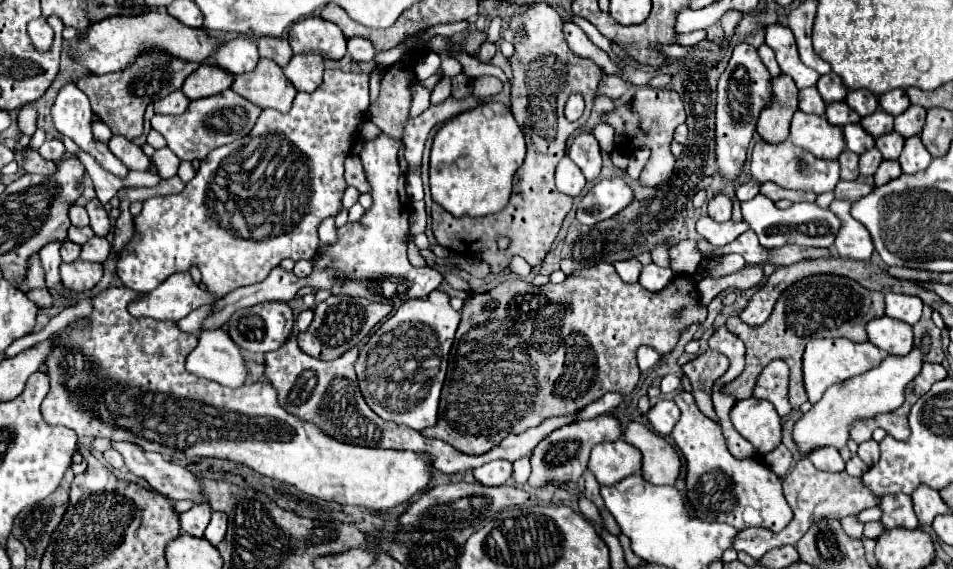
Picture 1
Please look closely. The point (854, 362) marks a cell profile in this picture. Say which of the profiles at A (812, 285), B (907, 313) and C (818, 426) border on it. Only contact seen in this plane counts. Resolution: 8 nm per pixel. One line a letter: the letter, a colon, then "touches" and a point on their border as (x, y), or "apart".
A: touches (819, 338)
B: apart
C: touches (849, 378)

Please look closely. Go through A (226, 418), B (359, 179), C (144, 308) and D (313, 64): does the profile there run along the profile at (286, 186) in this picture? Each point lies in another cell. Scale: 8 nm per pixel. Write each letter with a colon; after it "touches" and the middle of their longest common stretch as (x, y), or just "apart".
A: touches (130, 288)
B: touches (344, 170)
C: touches (163, 281)
D: touches (317, 86)

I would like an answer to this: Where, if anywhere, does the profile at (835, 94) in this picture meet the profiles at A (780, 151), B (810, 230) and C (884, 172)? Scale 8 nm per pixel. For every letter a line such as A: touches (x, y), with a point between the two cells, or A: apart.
A: apart
B: apart
C: apart

